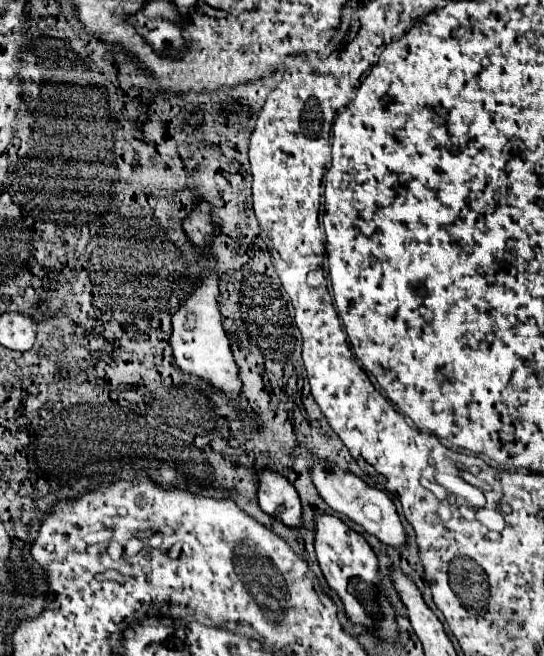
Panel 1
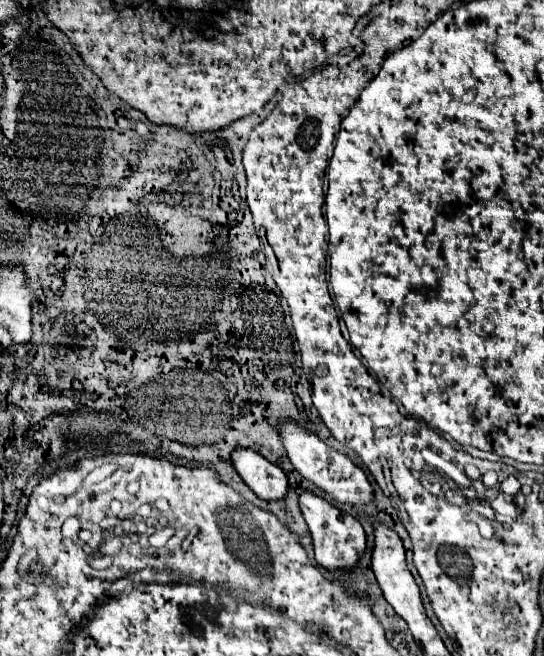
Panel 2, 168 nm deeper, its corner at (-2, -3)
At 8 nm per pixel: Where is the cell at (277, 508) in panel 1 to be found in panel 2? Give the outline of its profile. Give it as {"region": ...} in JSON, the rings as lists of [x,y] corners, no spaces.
{"region":[[[238,447],[232,451],[232,465],[236,473],[244,479],[244,483],[266,501],[282,499],[288,491],[288,479],[284,471],[264,459],[258,451],[248,447]]]}

